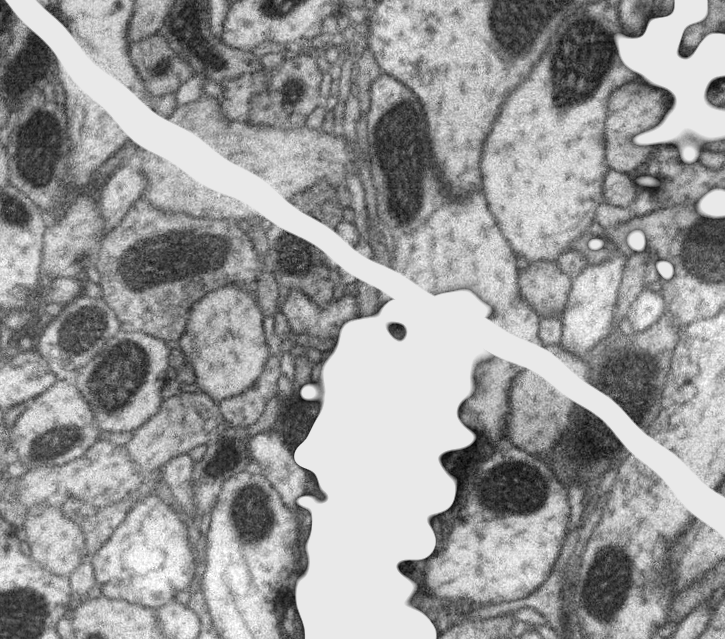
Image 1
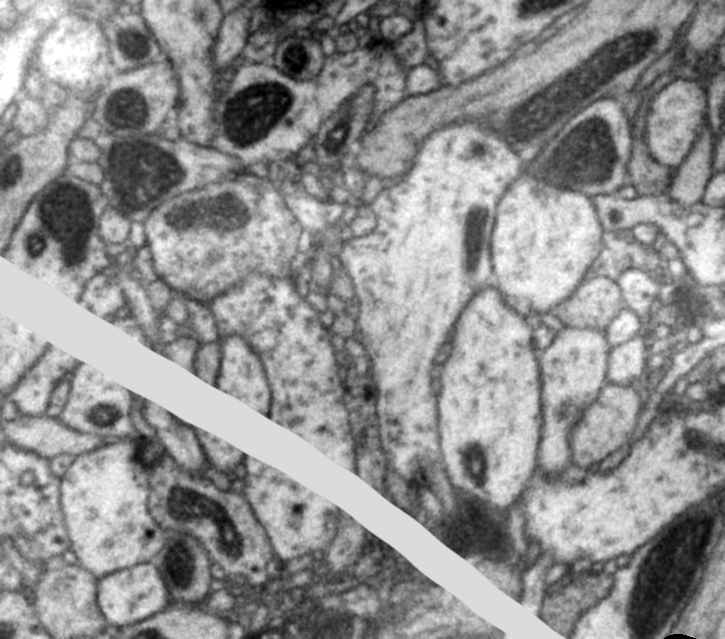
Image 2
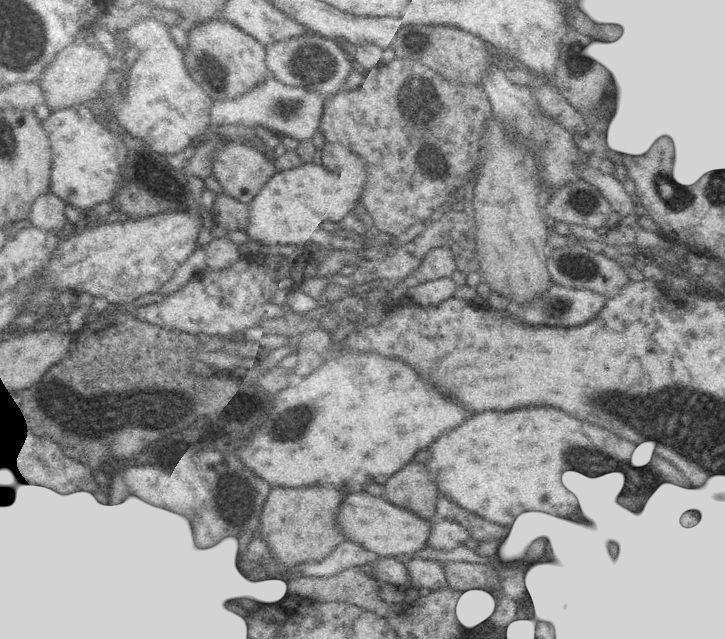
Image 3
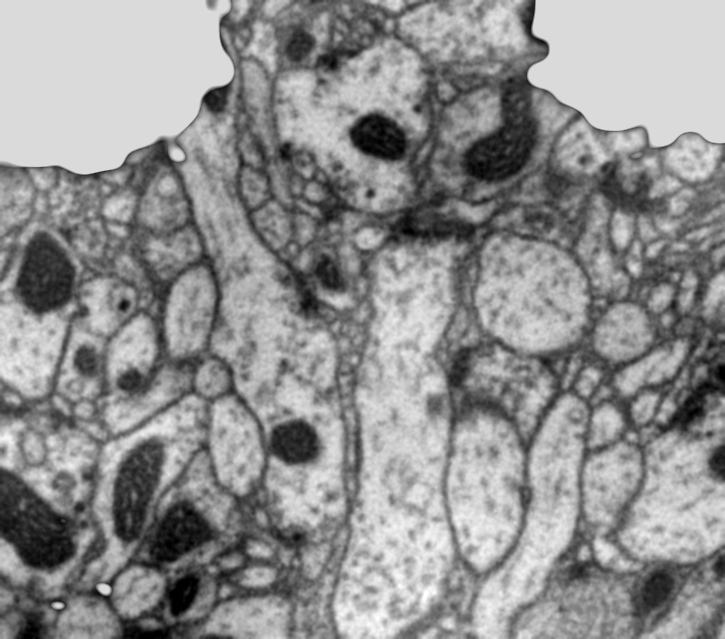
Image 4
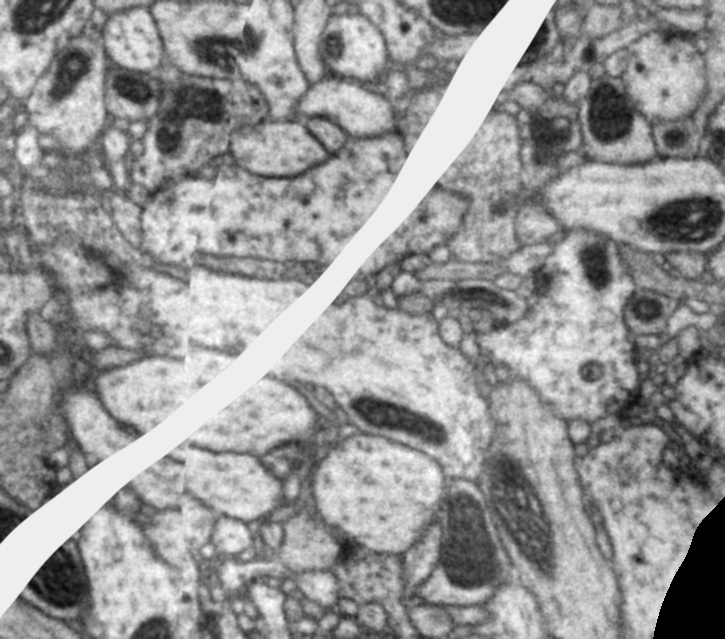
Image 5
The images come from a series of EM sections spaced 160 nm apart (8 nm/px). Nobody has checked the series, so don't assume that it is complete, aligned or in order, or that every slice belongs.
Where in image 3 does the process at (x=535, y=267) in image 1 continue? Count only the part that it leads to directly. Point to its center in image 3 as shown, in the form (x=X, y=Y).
(x=413, y=491)

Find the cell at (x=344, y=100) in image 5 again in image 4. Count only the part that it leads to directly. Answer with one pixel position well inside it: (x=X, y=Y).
(x=190, y=310)

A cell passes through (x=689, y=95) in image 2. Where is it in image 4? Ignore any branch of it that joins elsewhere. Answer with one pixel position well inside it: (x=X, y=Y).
(x=700, y=144)

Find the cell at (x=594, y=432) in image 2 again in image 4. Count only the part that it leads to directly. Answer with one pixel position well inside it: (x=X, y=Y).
(x=612, y=478)

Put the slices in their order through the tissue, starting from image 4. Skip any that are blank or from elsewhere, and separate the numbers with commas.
4, 5, 2, 3, 1

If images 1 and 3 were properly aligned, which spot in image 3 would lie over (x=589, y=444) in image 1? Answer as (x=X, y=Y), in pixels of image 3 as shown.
(x=289, y=556)

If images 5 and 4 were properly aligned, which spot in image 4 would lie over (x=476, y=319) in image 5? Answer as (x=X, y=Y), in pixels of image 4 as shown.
(x=342, y=216)

